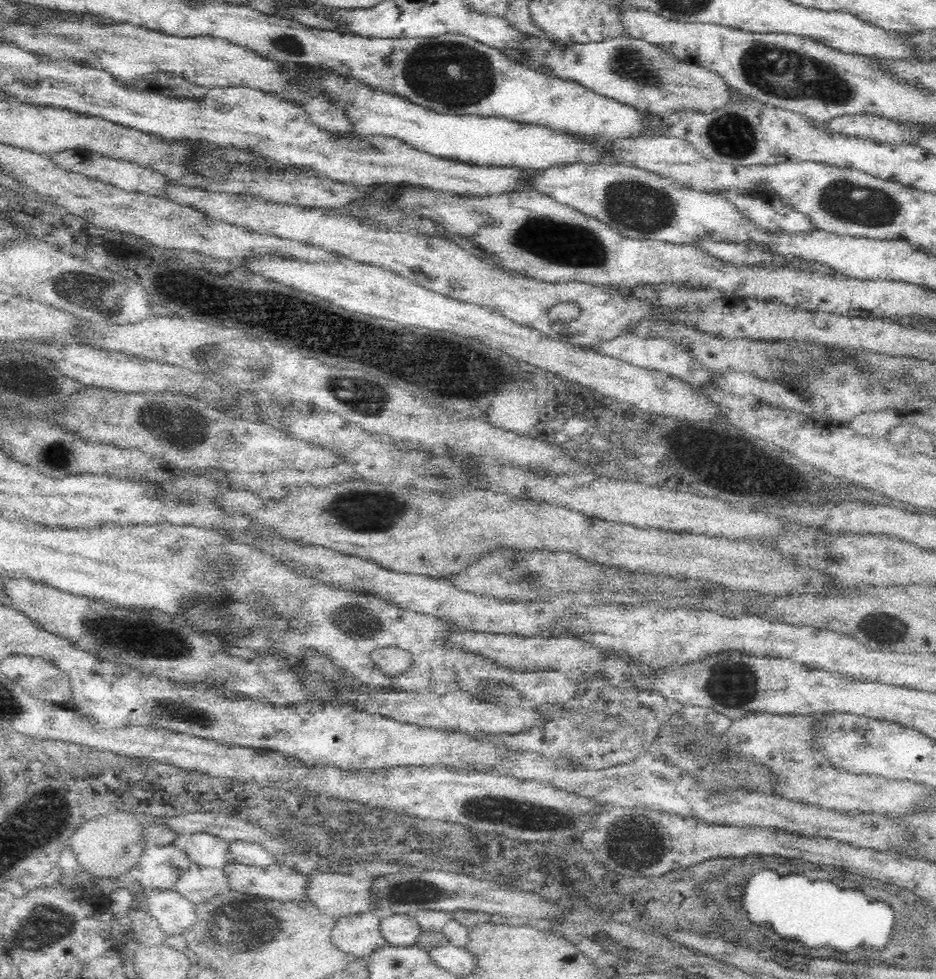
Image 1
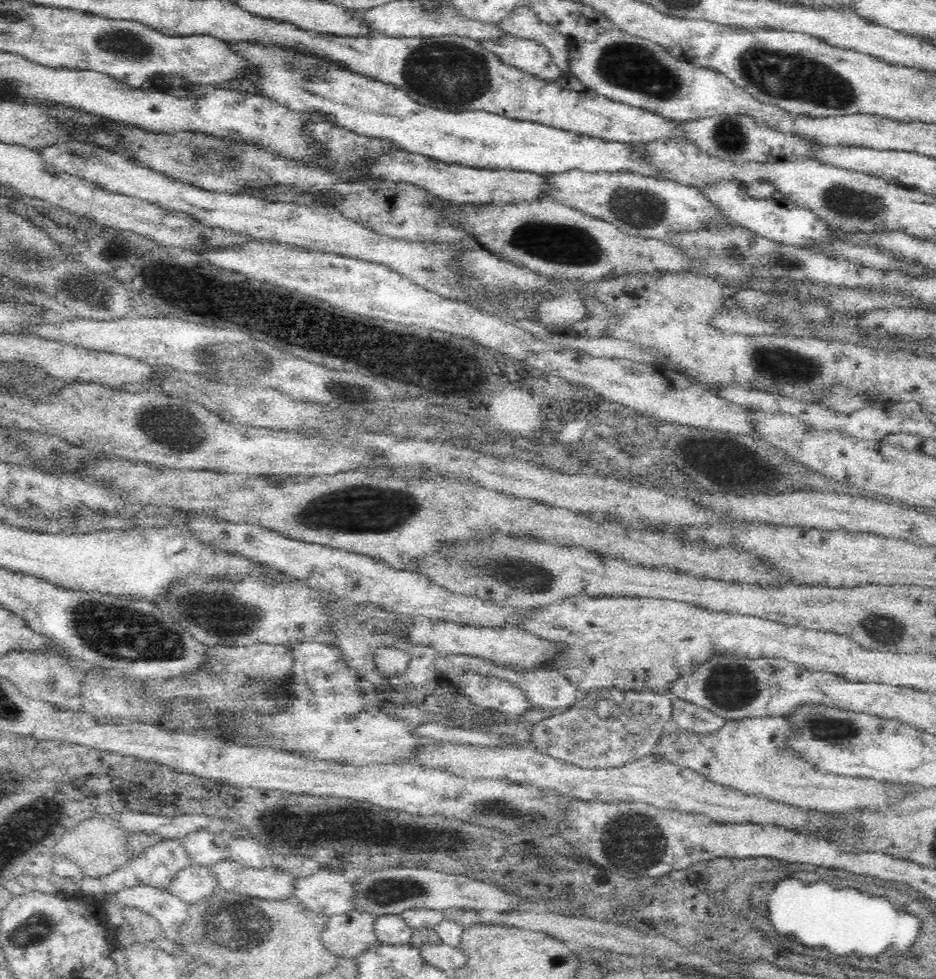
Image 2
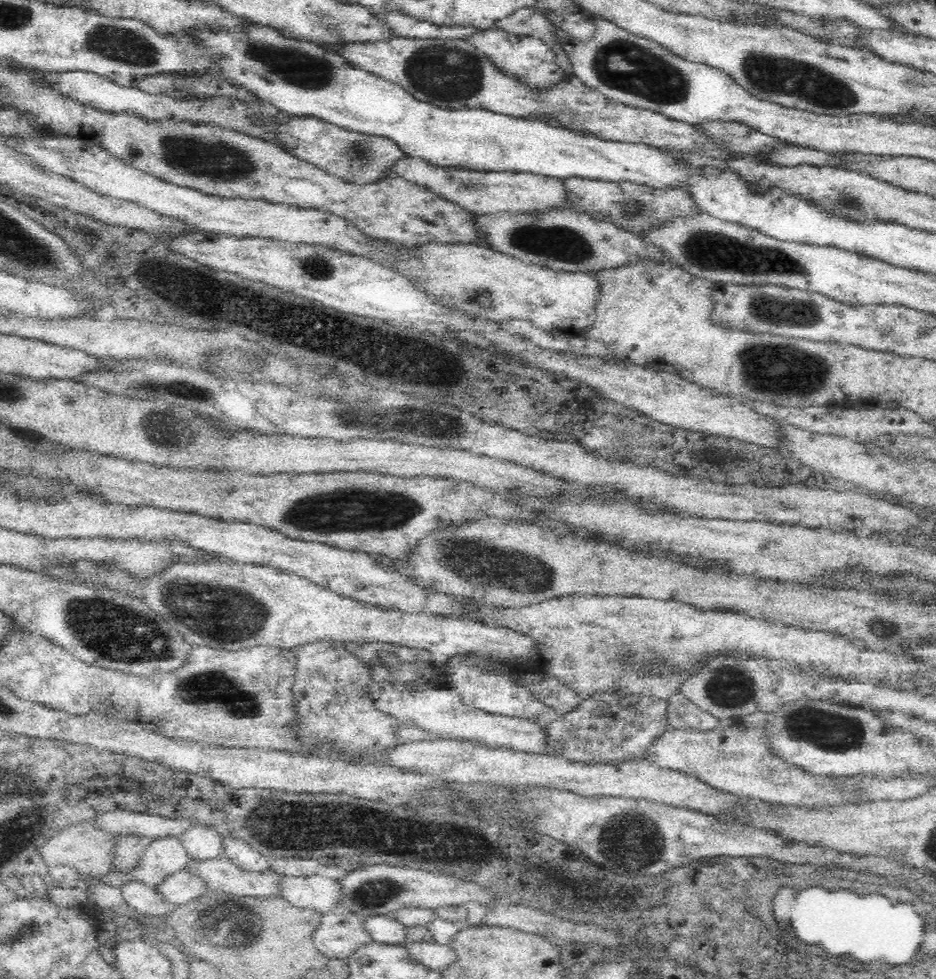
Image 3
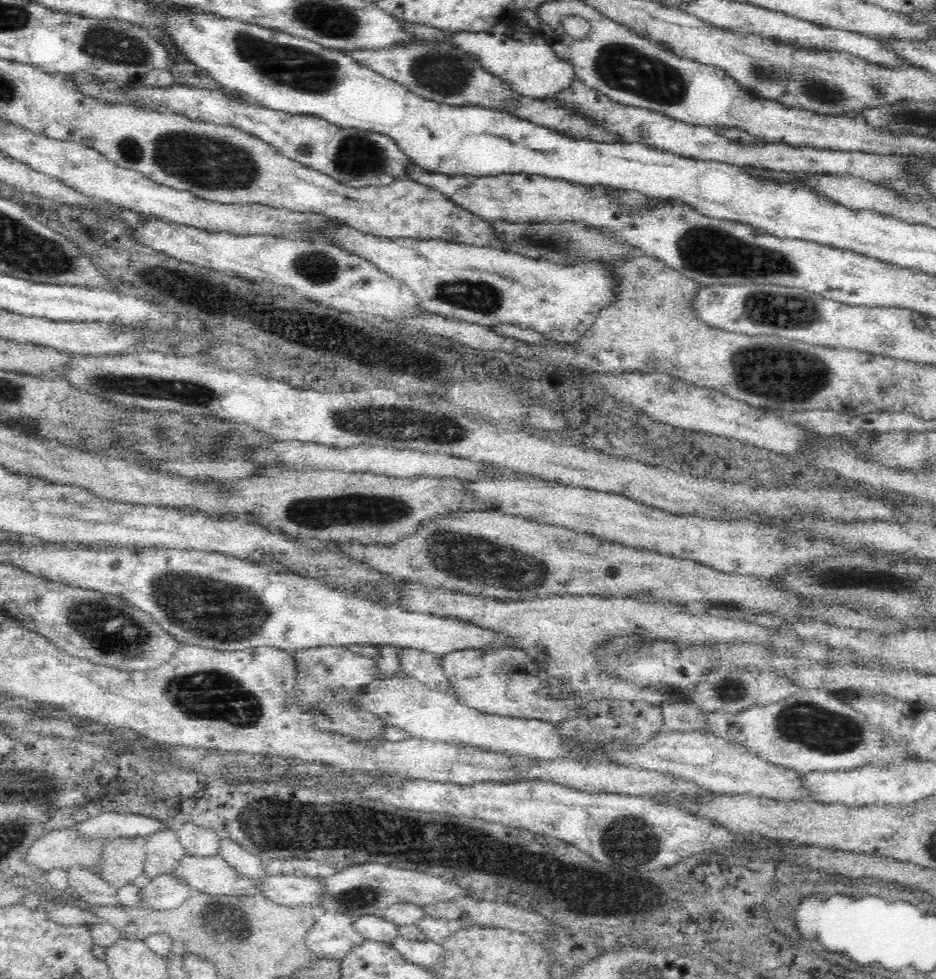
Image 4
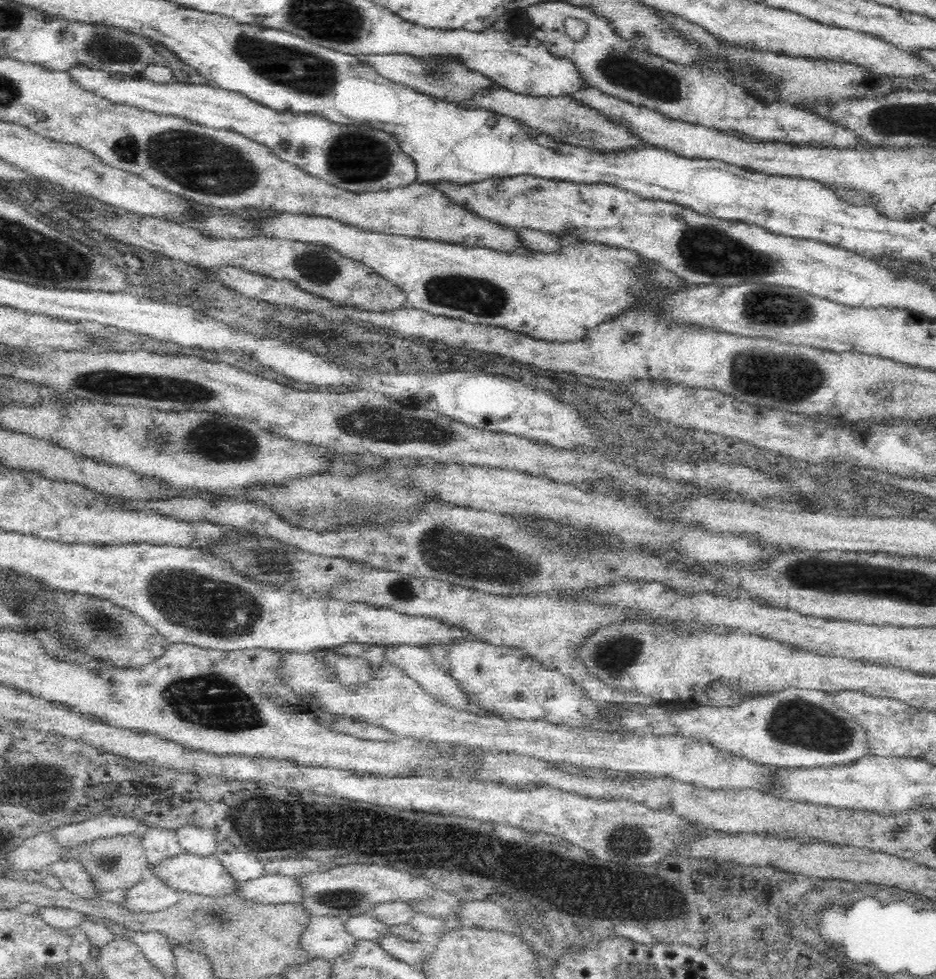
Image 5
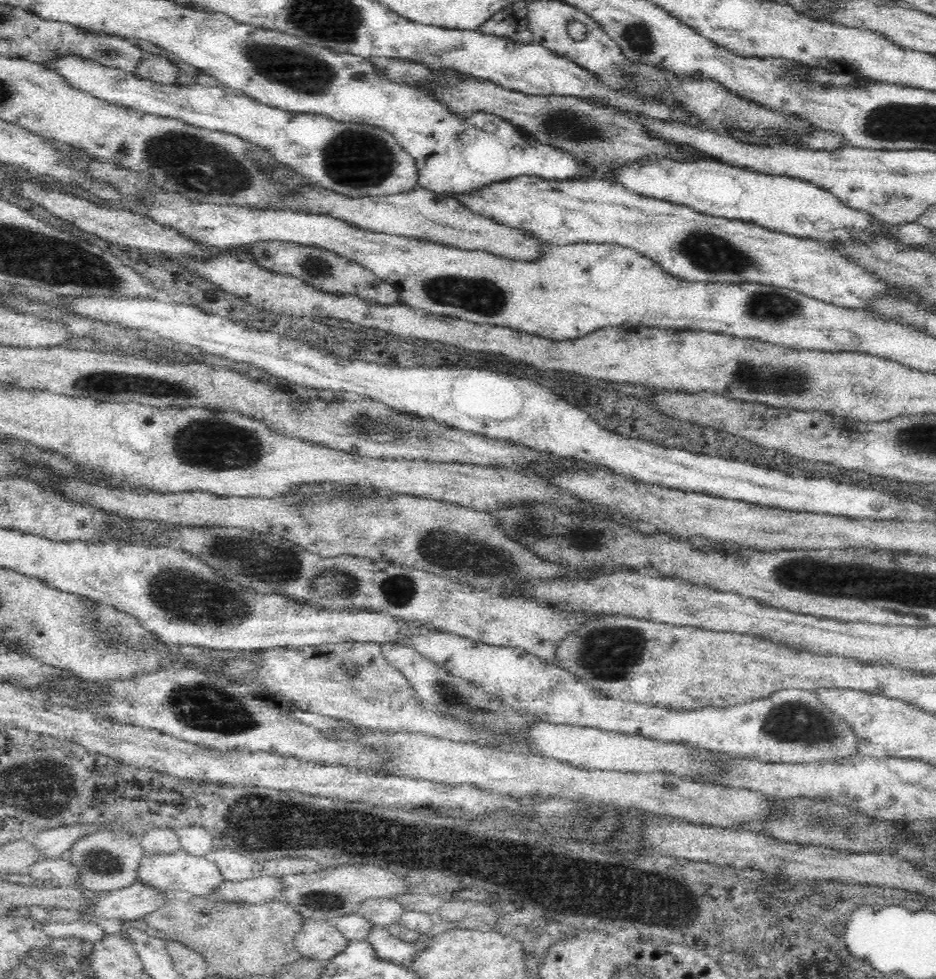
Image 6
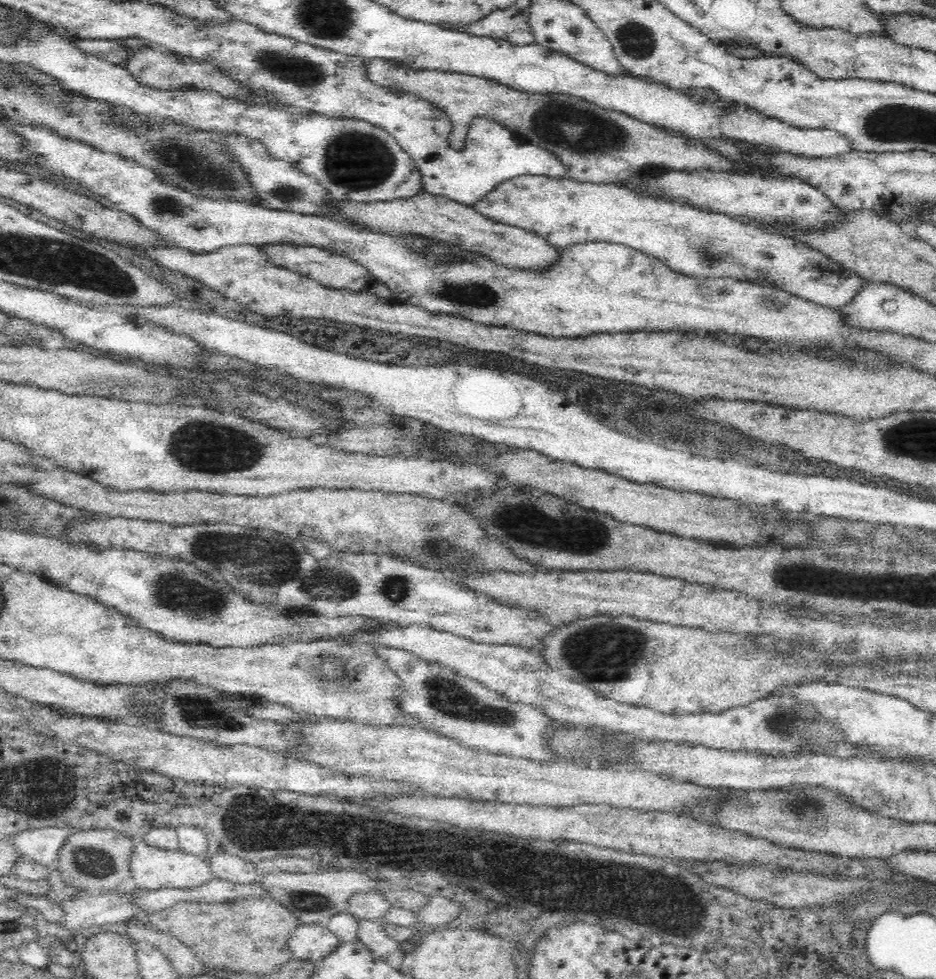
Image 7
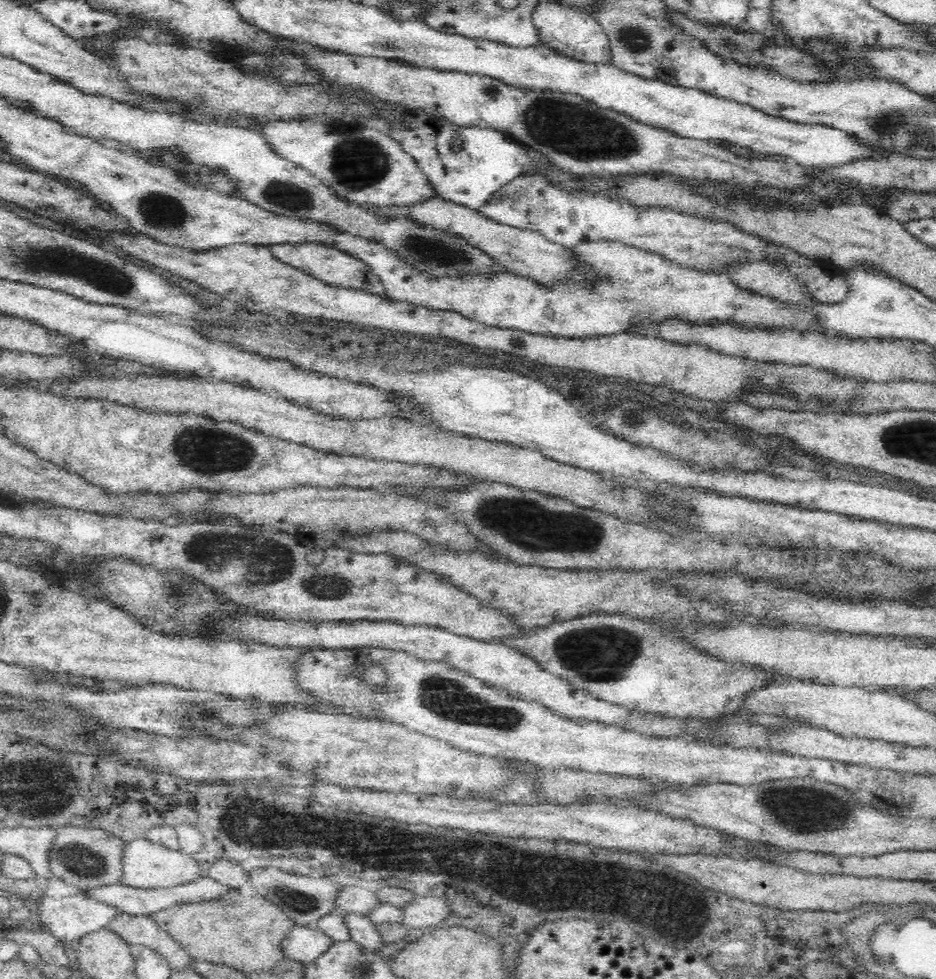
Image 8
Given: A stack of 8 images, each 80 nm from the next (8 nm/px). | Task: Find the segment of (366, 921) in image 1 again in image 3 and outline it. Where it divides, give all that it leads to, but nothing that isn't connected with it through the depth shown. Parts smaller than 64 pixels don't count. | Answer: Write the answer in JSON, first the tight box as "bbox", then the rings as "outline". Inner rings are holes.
{"bbox":[314,911,373,959],"outline":[[[352,911],[324,913],[314,932],[314,946],[328,958],[348,959],[358,948],[373,940],[364,929],[364,922],[366,917]]]}

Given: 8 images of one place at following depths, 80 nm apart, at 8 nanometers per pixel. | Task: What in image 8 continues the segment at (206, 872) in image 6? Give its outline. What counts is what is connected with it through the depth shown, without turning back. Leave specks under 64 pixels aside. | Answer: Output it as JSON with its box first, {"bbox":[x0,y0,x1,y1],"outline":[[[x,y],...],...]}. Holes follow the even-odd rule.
{"bbox":[123,839,202,889],"outline":[[[133,839],[124,850],[124,881],[123,884],[134,888],[147,889],[180,886],[196,882],[202,878],[202,867],[200,861],[193,855],[180,850],[172,850],[146,840]]]}

